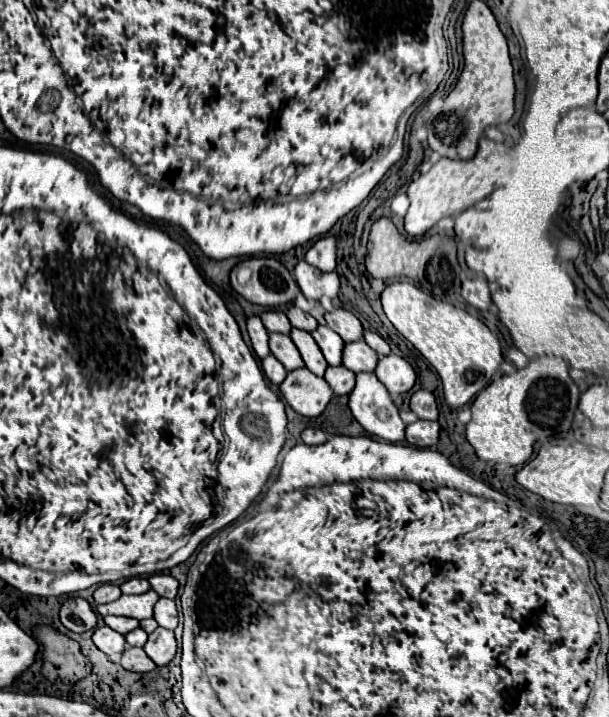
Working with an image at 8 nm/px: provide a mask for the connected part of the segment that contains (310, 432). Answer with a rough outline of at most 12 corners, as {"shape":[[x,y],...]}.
{"shape":[[320,428],[302,432],[304,444],[324,444],[326,434]]}

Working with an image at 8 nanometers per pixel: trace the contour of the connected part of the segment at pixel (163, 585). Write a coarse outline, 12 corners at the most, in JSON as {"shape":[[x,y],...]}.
{"shape":[[162,572],[148,576],[152,590],[174,600],[178,580]]}

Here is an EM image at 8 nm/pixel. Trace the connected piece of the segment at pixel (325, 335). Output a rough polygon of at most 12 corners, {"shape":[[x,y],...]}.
{"shape":[[328,326],[312,332],[330,366],[342,364],[340,336]]}

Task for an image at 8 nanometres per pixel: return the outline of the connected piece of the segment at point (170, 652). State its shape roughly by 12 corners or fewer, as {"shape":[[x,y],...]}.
{"shape":[[156,628],[144,652],[156,666],[166,666],[176,654],[174,632]]}

